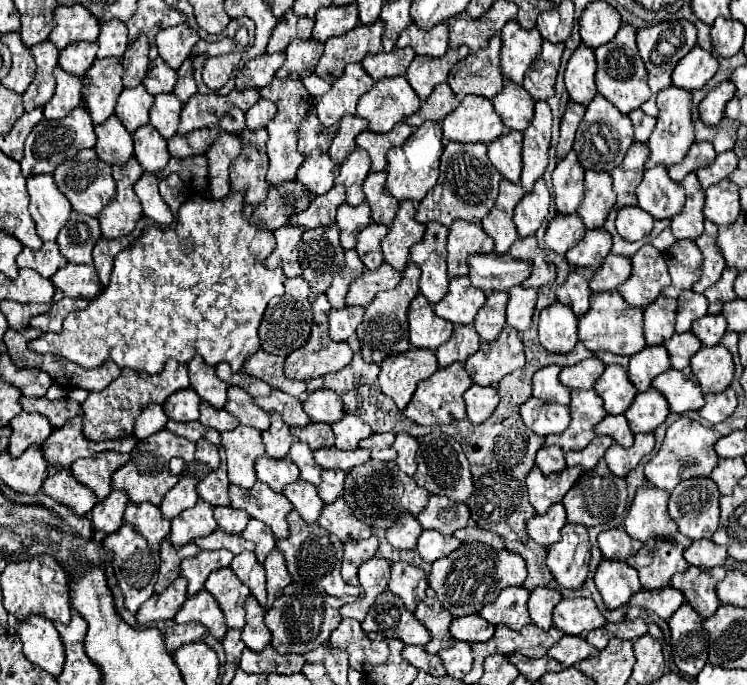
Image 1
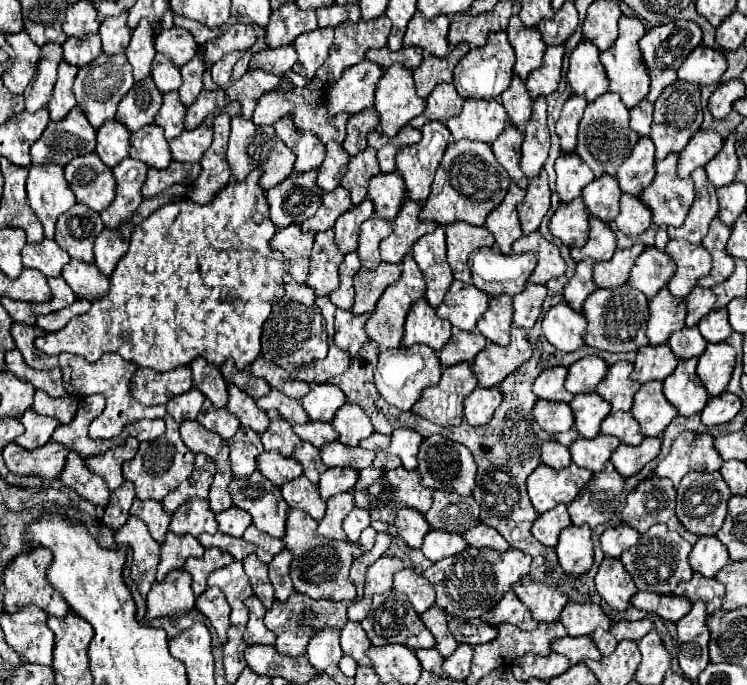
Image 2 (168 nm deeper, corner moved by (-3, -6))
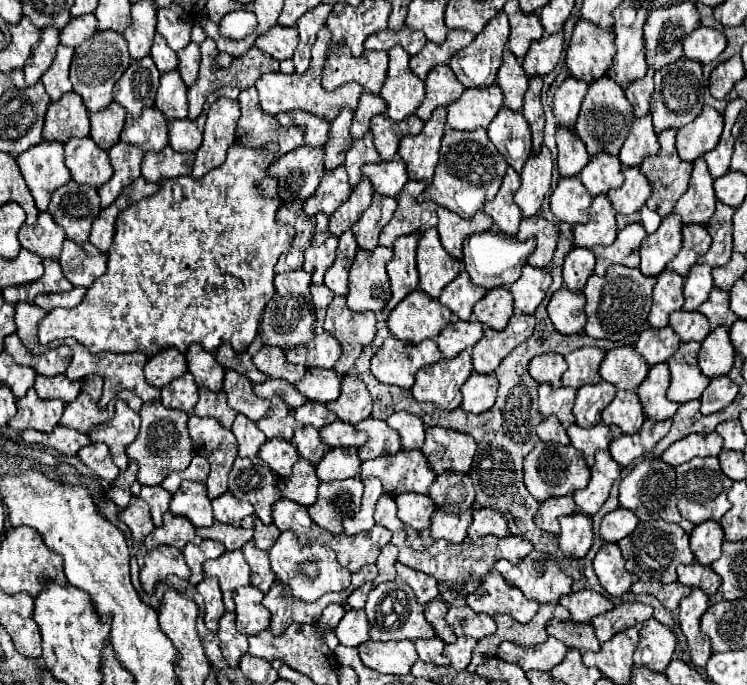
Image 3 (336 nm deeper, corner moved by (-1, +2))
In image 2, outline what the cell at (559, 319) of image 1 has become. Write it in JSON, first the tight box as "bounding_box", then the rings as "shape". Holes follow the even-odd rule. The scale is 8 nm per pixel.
{"bounding_box":[543,302,585,352],"shape":[[[561,302],[545,314],[543,334],[561,352],[579,350],[585,344],[585,318],[579,312],[571,310],[567,302]]]}

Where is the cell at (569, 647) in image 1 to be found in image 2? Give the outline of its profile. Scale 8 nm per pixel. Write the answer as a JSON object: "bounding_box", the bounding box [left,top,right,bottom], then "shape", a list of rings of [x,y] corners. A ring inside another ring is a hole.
{"bounding_box":[551,636,601,666],"shape":[[[565,636],[565,638],[553,640],[551,642],[551,650],[557,652],[557,654],[567,656],[569,662],[571,662],[571,666],[577,664],[577,662],[583,662],[587,658],[591,658],[591,660],[599,660],[601,658],[601,652],[593,644],[591,636],[579,636],[579,638]]]}

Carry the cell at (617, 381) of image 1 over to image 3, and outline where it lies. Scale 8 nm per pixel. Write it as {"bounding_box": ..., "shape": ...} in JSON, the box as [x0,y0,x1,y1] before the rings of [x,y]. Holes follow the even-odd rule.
{"bounding_box":[599,346,649,390],"shape":[[[617,346],[605,352],[599,374],[617,390],[635,390],[647,378],[649,364],[641,360],[635,346]]]}

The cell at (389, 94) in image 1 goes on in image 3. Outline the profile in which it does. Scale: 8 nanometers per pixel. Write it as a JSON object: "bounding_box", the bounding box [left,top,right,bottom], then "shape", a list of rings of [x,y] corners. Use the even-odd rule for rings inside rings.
{"bounding_box":[381,46,425,122],"shape":[[[393,46],[389,50],[389,72],[387,72],[387,80],[385,80],[383,88],[381,88],[381,96],[387,102],[387,116],[391,120],[395,120],[395,122],[399,122],[399,120],[407,118],[409,114],[413,114],[419,108],[419,104],[423,102],[423,98],[425,98],[425,84],[423,84],[421,78],[417,78],[411,72],[409,54],[401,46]]]}

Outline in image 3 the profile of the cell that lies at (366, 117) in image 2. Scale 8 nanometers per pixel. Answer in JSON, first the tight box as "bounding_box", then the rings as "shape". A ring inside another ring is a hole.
{"bounding_box":[351,94,385,138],"shape":[[[361,94],[359,106],[355,110],[353,122],[351,122],[351,136],[361,138],[369,130],[369,122],[373,116],[385,112],[385,100],[377,94]]]}

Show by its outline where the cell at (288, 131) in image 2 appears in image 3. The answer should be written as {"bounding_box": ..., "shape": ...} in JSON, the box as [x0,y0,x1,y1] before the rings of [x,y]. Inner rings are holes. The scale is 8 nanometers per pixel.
{"bounding_box":[277,110,329,146],"shape":[[[293,110],[289,114],[277,114],[279,124],[283,126],[305,126],[305,144],[323,146],[329,136],[329,122],[323,116],[313,116],[309,112]]]}

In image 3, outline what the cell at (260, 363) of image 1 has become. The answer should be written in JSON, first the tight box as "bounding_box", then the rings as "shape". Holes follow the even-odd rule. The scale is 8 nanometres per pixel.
{"bounding_box":[253,346,305,384],"shape":[[[263,346],[253,356],[253,362],[269,378],[285,378],[291,384],[297,384],[303,378],[303,374],[305,374],[305,366],[289,364],[285,360],[283,348],[277,348],[277,346]]]}

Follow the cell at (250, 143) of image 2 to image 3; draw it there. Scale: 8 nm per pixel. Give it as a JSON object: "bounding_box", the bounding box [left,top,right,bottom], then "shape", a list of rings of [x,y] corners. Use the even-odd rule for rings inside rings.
{"bounding_box":[237,88,303,156],"shape":[[[247,88],[239,94],[241,118],[237,124],[237,142],[249,148],[263,148],[267,142],[279,144],[279,156],[291,152],[293,148],[303,144],[301,128],[285,128],[277,122],[275,116],[265,114],[257,100],[257,90]]]}

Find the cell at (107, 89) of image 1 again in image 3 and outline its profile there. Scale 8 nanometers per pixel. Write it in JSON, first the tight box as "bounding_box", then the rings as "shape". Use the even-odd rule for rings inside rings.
{"bounding_box":[71,30,129,112],"shape":[[[97,30],[85,44],[75,48],[73,62],[71,62],[71,84],[73,90],[83,98],[83,104],[89,112],[99,112],[101,108],[107,108],[113,102],[113,86],[129,68],[129,52],[127,52],[127,40],[123,34],[117,34],[113,30]]]}

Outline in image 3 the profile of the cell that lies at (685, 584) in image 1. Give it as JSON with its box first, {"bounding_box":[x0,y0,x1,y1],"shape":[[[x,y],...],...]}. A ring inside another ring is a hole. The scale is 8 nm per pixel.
{"bounding_box":[677,562,721,596],"shape":[[[697,562],[691,566],[677,568],[677,574],[681,584],[691,588],[701,588],[707,596],[713,596],[721,586],[721,576],[717,576],[709,566],[701,566]]]}

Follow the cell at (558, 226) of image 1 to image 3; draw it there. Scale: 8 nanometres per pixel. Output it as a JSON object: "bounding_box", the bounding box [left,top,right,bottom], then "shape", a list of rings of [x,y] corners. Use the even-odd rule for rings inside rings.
{"bounding_box":[551,176,593,226],"shape":[[[579,176],[559,178],[557,188],[551,194],[551,210],[559,220],[569,222],[571,226],[585,224],[585,220],[589,220],[587,210],[591,206],[591,200],[593,198],[583,188]]]}

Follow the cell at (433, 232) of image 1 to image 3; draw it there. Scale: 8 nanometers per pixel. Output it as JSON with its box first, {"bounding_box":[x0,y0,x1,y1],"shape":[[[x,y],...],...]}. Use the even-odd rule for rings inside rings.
{"bounding_box":[417,228,461,298],"shape":[[[437,228],[425,230],[417,246],[419,288],[431,298],[439,298],[441,290],[459,276],[461,262],[445,252],[439,242]]]}

